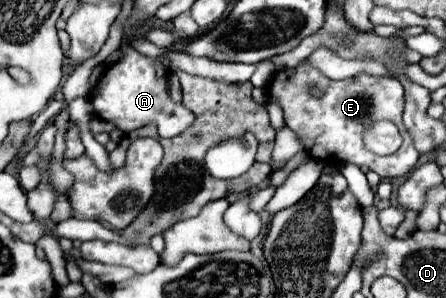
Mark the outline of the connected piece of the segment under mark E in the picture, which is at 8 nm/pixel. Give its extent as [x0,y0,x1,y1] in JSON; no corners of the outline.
[267,60,419,178]

